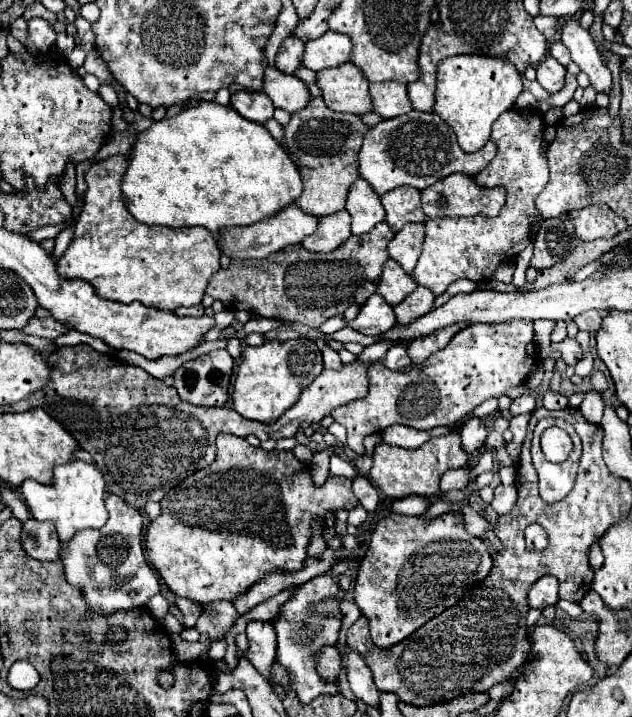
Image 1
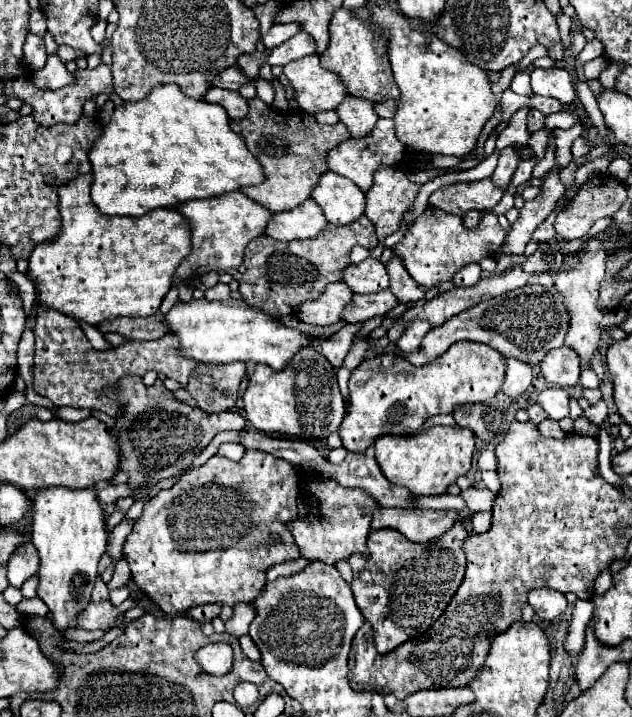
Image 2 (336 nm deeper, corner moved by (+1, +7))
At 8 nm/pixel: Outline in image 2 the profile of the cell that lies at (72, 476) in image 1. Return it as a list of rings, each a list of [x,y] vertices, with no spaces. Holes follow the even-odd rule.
[[[48,486],[34,492],[32,498],[32,544],[40,554],[38,596],[54,614],[58,630],[74,628],[76,614],[88,606],[96,580],[98,560],[106,548],[106,528],[96,488],[70,490]]]

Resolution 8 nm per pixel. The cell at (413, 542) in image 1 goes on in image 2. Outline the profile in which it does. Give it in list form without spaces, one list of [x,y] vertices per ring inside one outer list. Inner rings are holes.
[[[456,520],[448,532],[428,544],[412,544],[398,530],[384,528],[368,536],[368,556],[352,554],[348,558],[354,572],[350,584],[354,600],[362,616],[372,624],[380,654],[388,654],[402,642],[426,632],[446,610],[458,584],[464,580],[466,554],[462,544],[466,538],[464,520]]]

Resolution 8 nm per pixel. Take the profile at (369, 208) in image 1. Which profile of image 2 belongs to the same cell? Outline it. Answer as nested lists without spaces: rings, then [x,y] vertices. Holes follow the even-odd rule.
[[[326,172],[322,176],[318,188],[312,192],[312,198],[324,210],[326,220],[336,226],[352,224],[366,208],[364,192],[352,180],[334,172]]]

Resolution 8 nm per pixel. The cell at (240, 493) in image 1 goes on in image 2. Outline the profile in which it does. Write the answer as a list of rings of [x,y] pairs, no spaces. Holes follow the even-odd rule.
[[[246,450],[244,458],[238,462],[214,454],[204,466],[182,474],[172,488],[160,490],[144,504],[144,514],[136,520],[124,542],[124,554],[138,588],[170,616],[208,602],[228,606],[238,602],[254,602],[266,584],[266,570],[270,566],[300,558],[300,548],[292,538],[286,538],[290,532],[286,524],[298,516],[298,494],[298,474],[286,460],[260,450]]]

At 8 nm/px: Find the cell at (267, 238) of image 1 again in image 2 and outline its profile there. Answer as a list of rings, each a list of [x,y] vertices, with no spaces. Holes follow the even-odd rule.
[[[234,192],[232,196],[218,196],[216,200],[194,200],[188,204],[180,204],[178,208],[192,226],[192,254],[182,260],[174,274],[174,284],[180,280],[188,280],[192,276],[202,276],[212,270],[230,270],[242,264],[244,248],[252,238],[258,238],[266,232],[266,226],[272,218],[272,212],[256,200],[248,198],[242,192]]]

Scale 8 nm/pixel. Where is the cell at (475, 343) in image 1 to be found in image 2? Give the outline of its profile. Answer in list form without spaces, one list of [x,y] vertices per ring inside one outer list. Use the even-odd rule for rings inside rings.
[[[456,342],[442,356],[428,366],[416,368],[406,358],[396,354],[378,354],[360,362],[350,376],[350,406],[340,424],[342,446],[350,452],[364,452],[382,434],[414,434],[420,426],[436,414],[452,414],[456,406],[488,402],[496,396],[506,378],[506,358],[480,342]]]

